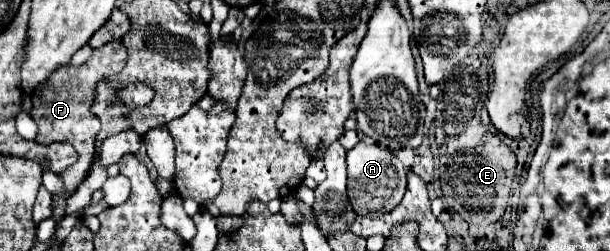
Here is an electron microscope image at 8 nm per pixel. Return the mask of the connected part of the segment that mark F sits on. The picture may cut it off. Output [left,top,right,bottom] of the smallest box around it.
[31,43,127,189]

